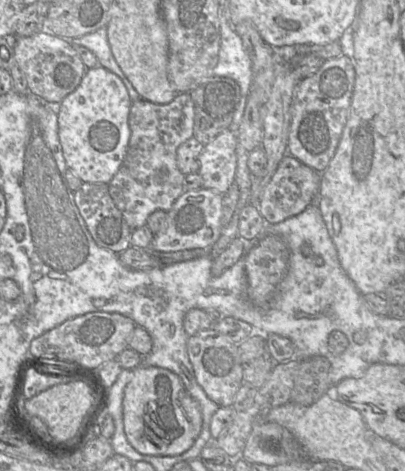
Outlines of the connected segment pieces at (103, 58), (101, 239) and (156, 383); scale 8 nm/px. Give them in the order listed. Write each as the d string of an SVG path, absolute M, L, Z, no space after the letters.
M106 26L81 37L61 38L71 45L83 46L92 51L97 57L98 65L103 66L109 71L115 73L123 81L132 102L141 99L139 93L136 91L132 83L117 64L112 54L108 42Z
M83 182L80 188L74 191L74 201L85 222L87 230L99 247L110 250L116 254L120 254L131 246L131 229L111 198L108 184Z
M140 365L133 369L132 378L124 390L122 409L126 439L142 455L180 455L194 444L201 432L202 414L198 402L184 388L181 378L165 368Z

